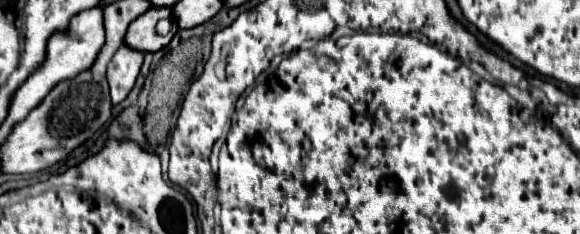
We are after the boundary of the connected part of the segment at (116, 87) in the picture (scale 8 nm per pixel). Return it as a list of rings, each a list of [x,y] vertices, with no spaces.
[[[121,47],[107,65],[107,81],[109,81],[109,95],[111,103],[121,103],[135,85],[139,69],[143,65],[143,55],[139,51],[127,51]]]

